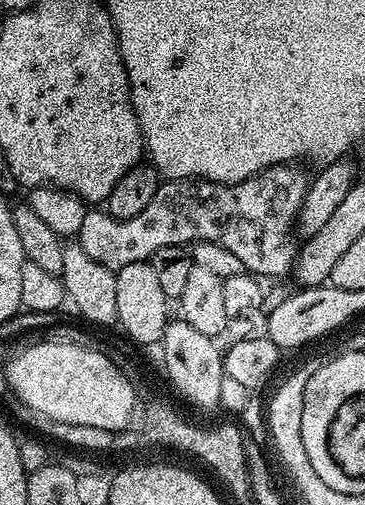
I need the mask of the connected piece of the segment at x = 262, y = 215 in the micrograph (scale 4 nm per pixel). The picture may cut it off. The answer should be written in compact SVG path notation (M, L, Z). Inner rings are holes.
M279 163L276 167L267 167L258 171L240 183L214 183L208 179L168 179L160 182L153 201L137 213L137 217L115 219L105 209L88 210L85 222L77 236L77 245L97 265L105 265L110 271L121 270L125 265L145 263L153 253L162 247L181 247L194 245L201 241L213 241L213 245L222 245L229 253L241 260L244 272L255 277L261 275L283 275L295 266L297 254L296 219L302 201L307 193L309 175L295 163Z

